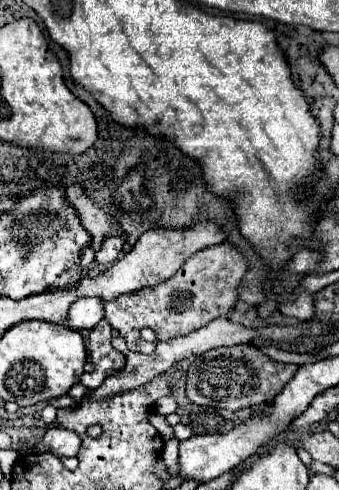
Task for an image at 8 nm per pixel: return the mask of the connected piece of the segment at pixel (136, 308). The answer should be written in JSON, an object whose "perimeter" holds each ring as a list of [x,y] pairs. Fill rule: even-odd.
{"perimeter":[[[223,242],[223,244],[217,244],[217,246],[209,246],[209,248],[205,248],[205,250],[201,250],[201,252],[199,252],[199,254],[195,254],[195,256],[193,256],[193,258],[189,258],[189,260],[187,260],[187,262],[185,262],[185,264],[183,264],[183,266],[181,266],[181,268],[179,268],[179,272],[177,272],[177,274],[175,274],[175,276],[173,276],[173,278],[169,278],[169,280],[165,280],[165,282],[161,282],[161,284],[159,284],[159,286],[155,286],[155,288],[143,288],[143,290],[141,290],[141,292],[137,292],[137,294],[123,294],[123,296],[119,296],[119,298],[115,298],[115,300],[111,300],[111,302],[107,302],[107,312],[105,312],[105,318],[107,318],[107,320],[111,320],[111,326],[113,326],[113,328],[117,328],[117,332],[119,332],[119,336],[123,336],[123,338],[125,338],[125,342],[127,342],[127,348],[129,348],[129,350],[133,350],[133,352],[141,352],[141,354],[151,354],[151,352],[153,352],[153,350],[155,350],[155,344],[157,344],[157,342],[159,342],[159,340],[171,340],[171,338],[177,338],[177,336],[185,336],[185,334],[191,334],[191,332],[193,332],[193,330],[197,330],[197,328],[199,328],[199,326],[205,326],[205,324],[207,324],[207,322],[211,322],[211,320],[213,320],[213,318],[221,318],[221,316],[227,316],[227,314],[229,314],[229,312],[231,312],[231,308],[233,308],[233,306],[235,306],[235,302],[237,302],[237,286],[239,286],[239,282],[241,282],[241,278],[243,278],[243,276],[245,276],[245,272],[247,272],[247,268],[249,268],[249,260],[247,260],[247,258],[245,258],[245,254],[243,254],[243,252],[241,252],[241,250],[239,250],[239,248],[237,248],[237,246],[235,246],[235,244],[231,244],[231,242]],[[143,328],[151,328],[151,330],[153,330],[153,332],[157,332],[157,342],[145,342],[145,340],[143,340],[143,338],[141,338],[141,330],[143,330]]]}

